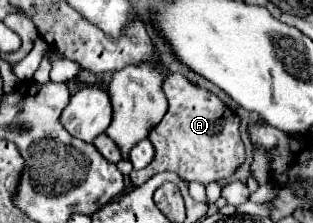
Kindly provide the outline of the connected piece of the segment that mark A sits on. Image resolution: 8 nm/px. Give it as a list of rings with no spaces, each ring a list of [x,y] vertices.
[[[174,72],[168,76],[168,112],[158,126],[150,130],[148,140],[154,144],[154,160],[136,172],[130,172],[134,186],[142,186],[158,172],[172,170],[186,182],[216,182],[230,178],[246,160],[244,142],[240,138],[240,118],[212,92],[192,84],[186,76]]]

